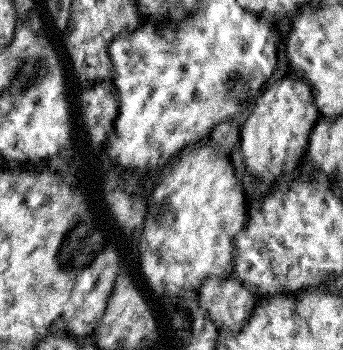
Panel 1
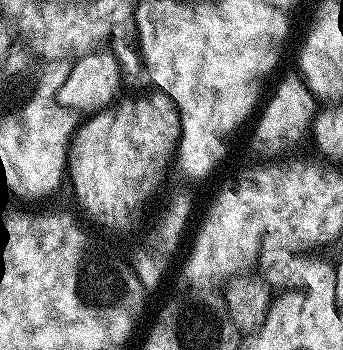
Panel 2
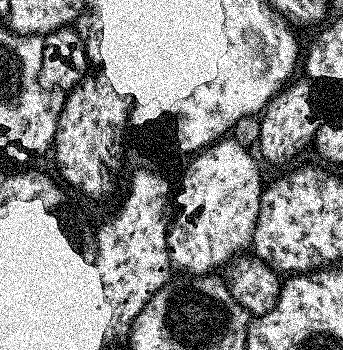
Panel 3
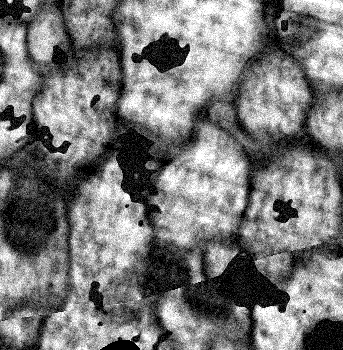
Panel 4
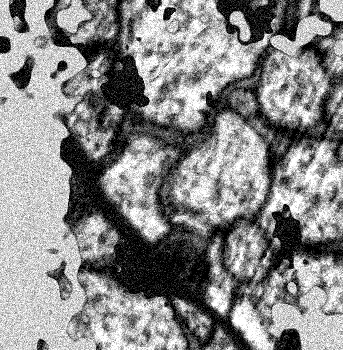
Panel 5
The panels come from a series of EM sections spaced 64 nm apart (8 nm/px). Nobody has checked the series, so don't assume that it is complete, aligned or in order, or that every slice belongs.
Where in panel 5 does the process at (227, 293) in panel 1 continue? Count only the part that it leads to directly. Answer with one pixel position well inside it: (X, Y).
(246, 251)

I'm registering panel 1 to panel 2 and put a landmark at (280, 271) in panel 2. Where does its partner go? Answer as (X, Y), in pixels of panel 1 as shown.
(261, 271)

